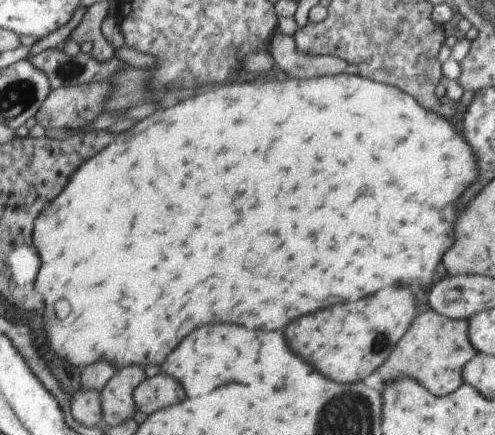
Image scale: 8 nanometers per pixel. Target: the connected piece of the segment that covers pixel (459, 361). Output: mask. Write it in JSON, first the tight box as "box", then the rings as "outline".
{"box":[375,309,479,396],"outline":[[[431,309],[420,311],[415,326],[411,326],[401,340],[395,345],[395,354],[390,353],[387,362],[375,370],[381,383],[393,381],[395,377],[411,377],[439,396],[458,388],[466,362],[479,353],[470,343],[469,323],[465,319],[450,319]]]}

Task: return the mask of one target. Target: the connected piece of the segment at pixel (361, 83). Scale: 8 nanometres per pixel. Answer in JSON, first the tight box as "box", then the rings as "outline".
{"box":[35,73,478,368],"outline":[[[337,73],[336,75],[325,75],[319,78],[309,78],[309,80],[279,80],[265,82],[237,82],[235,84],[223,84],[216,86],[208,92],[183,99],[179,102],[171,102],[162,105],[152,115],[137,122],[129,130],[117,134],[114,141],[94,158],[87,160],[70,179],[66,189],[55,202],[51,202],[51,206],[47,206],[47,210],[39,216],[35,228],[35,246],[38,247],[40,258],[43,258],[43,269],[39,272],[39,279],[35,288],[39,288],[39,292],[43,294],[43,298],[47,298],[47,310],[45,310],[45,322],[47,322],[47,334],[49,334],[49,348],[55,352],[57,357],[62,360],[69,360],[71,365],[79,366],[79,364],[93,365],[93,362],[107,361],[119,368],[129,366],[129,364],[163,364],[165,358],[169,356],[169,352],[173,352],[181,340],[193,332],[197,326],[203,324],[217,324],[217,322],[231,322],[231,324],[245,324],[247,328],[265,328],[265,330],[279,330],[285,328],[289,322],[335,306],[335,304],[343,304],[343,302],[351,302],[351,300],[359,300],[363,296],[369,296],[373,292],[377,292],[383,286],[391,286],[391,284],[405,284],[405,286],[419,286],[427,288],[433,282],[433,274],[435,268],[443,256],[443,252],[453,244],[455,240],[455,232],[453,232],[453,224],[459,216],[459,206],[457,200],[461,196],[461,192],[467,190],[467,186],[473,184],[473,180],[477,178],[478,162],[474,150],[470,143],[466,141],[463,135],[457,133],[457,130],[449,121],[449,116],[437,114],[423,107],[410,94],[399,89],[397,86],[388,83],[380,83],[378,80],[371,80],[362,77],[360,74],[352,75],[346,73]]]}

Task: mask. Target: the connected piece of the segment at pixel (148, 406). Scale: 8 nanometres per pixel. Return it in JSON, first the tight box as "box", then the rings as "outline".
{"box":[134,374,187,415],"outline":[[[156,374],[142,382],[135,389],[134,399],[138,410],[147,415],[153,414],[161,408],[179,404],[187,398],[185,388],[169,374]]]}

